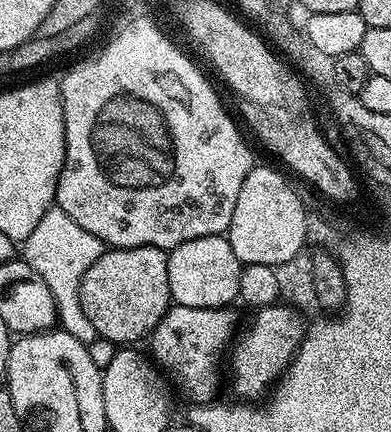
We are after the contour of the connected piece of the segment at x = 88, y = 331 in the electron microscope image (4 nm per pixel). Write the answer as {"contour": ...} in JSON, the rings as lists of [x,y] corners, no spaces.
{"contour":[[[52,205],[51,209],[37,220],[37,228],[29,232],[29,236],[21,243],[21,258],[37,272],[37,276],[53,292],[55,307],[58,314],[58,325],[62,331],[76,337],[77,340],[90,344],[97,338],[93,324],[85,316],[81,308],[81,280],[85,280],[85,272],[93,268],[93,264],[103,255],[104,245],[102,240],[93,236],[93,232],[85,232],[77,220],[65,216],[60,206]]]}

